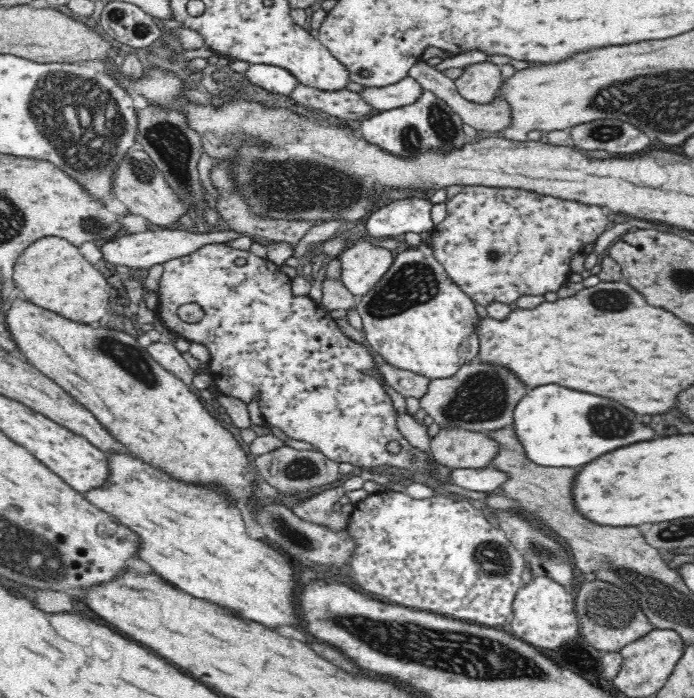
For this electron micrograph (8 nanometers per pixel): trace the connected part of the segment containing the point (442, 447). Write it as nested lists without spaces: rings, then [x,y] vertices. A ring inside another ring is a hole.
[[[444,427],[430,439],[430,449],[441,465],[481,469],[490,466],[500,445],[484,432]]]

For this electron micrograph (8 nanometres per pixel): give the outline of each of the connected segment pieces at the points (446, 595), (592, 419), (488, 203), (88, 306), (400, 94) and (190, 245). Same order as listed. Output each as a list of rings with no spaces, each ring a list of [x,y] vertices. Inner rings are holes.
[[[390,489],[372,493],[355,504],[347,525],[355,545],[350,564],[350,569],[355,572],[354,579],[365,592],[380,601],[432,610],[482,626],[506,624],[506,616],[513,614],[512,602],[516,593],[524,584],[522,574],[526,561],[504,531],[490,524],[484,514],[469,501],[448,495],[436,494],[432,498],[415,500],[405,491]]]
[[[556,384],[528,390],[514,408],[513,423],[528,459],[545,467],[582,468],[610,450],[654,438],[654,430],[644,426],[640,416],[620,406],[620,402]]]
[[[463,186],[462,190],[451,200],[444,202],[447,205],[446,218],[440,223],[433,225],[427,241],[436,261],[440,262],[446,269],[449,278],[452,279],[472,300],[488,307],[492,302],[503,302],[505,305],[514,305],[518,296],[542,296],[546,292],[557,292],[560,287],[567,282],[567,277],[572,274],[570,262],[575,254],[582,253],[584,248],[595,240],[608,226],[608,217],[604,215],[604,210],[599,206],[590,206],[582,203],[554,198],[552,196],[542,196],[535,192],[528,192],[522,189],[512,189],[504,187],[487,186]]]
[[[42,238],[36,244],[28,246],[17,259],[13,267],[13,280],[27,300],[35,306],[60,314],[65,318],[85,325],[102,320],[106,316],[109,286],[104,276],[94,268],[82,254],[79,248],[64,238]]]
[[[408,75],[393,85],[380,88],[364,87],[358,95],[376,110],[384,111],[412,104],[420,96],[420,92],[422,92],[421,84]]]
[[[148,229],[144,232],[136,232],[134,234],[124,235],[115,241],[107,241],[102,246],[102,261],[112,264],[123,265],[140,271],[148,271],[156,264],[164,265],[168,260],[181,258],[196,252],[198,248],[202,248],[206,244],[228,243],[235,238],[240,238],[243,234],[233,232],[233,230],[222,230],[216,232],[193,233],[181,229]]]

